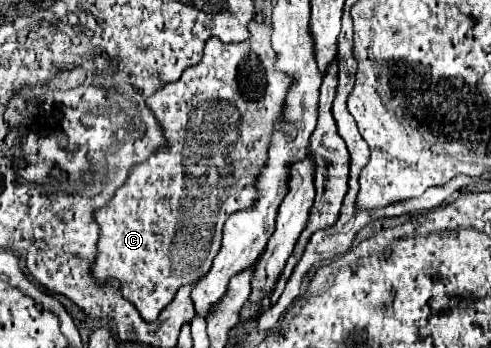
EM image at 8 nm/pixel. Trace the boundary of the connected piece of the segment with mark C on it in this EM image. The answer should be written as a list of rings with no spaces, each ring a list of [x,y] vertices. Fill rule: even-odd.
[[[251,21],[249,23],[249,33],[251,37],[243,43],[231,43],[231,45],[225,45],[221,41],[217,41],[217,37],[211,37],[207,43],[205,43],[205,51],[203,51],[203,59],[193,65],[193,67],[187,67],[181,75],[179,81],[175,83],[167,83],[167,85],[161,85],[149,99],[147,99],[147,107],[153,111],[155,119],[159,121],[161,129],[163,129],[163,135],[167,139],[167,145],[159,151],[155,151],[147,161],[143,163],[137,163],[133,165],[127,181],[115,191],[113,199],[101,207],[101,209],[95,209],[93,217],[101,229],[99,233],[99,241],[97,241],[97,257],[91,265],[91,277],[99,283],[99,285],[105,285],[109,279],[115,279],[119,281],[119,291],[121,295],[131,301],[135,305],[135,309],[139,311],[139,315],[145,319],[145,321],[155,321],[159,317],[159,313],[175,299],[175,293],[181,285],[193,285],[197,281],[201,281],[209,269],[211,269],[211,263],[215,259],[215,255],[219,253],[219,247],[221,247],[221,233],[223,233],[223,221],[227,221],[229,215],[237,213],[237,211],[245,211],[245,209],[251,209],[259,197],[257,189],[255,189],[255,183],[257,183],[257,177],[263,173],[265,165],[267,165],[267,151],[273,143],[273,133],[277,129],[277,125],[283,123],[283,105],[285,105],[285,95],[289,91],[289,87],[293,85],[293,79],[281,71],[275,69],[275,51],[271,47],[271,31],[273,27],[269,23],[257,23],[257,21]],[[197,99],[235,99],[233,101],[233,109],[227,113],[227,111],[217,111],[217,109],[209,109],[205,111],[205,117],[199,117],[197,119]]]

